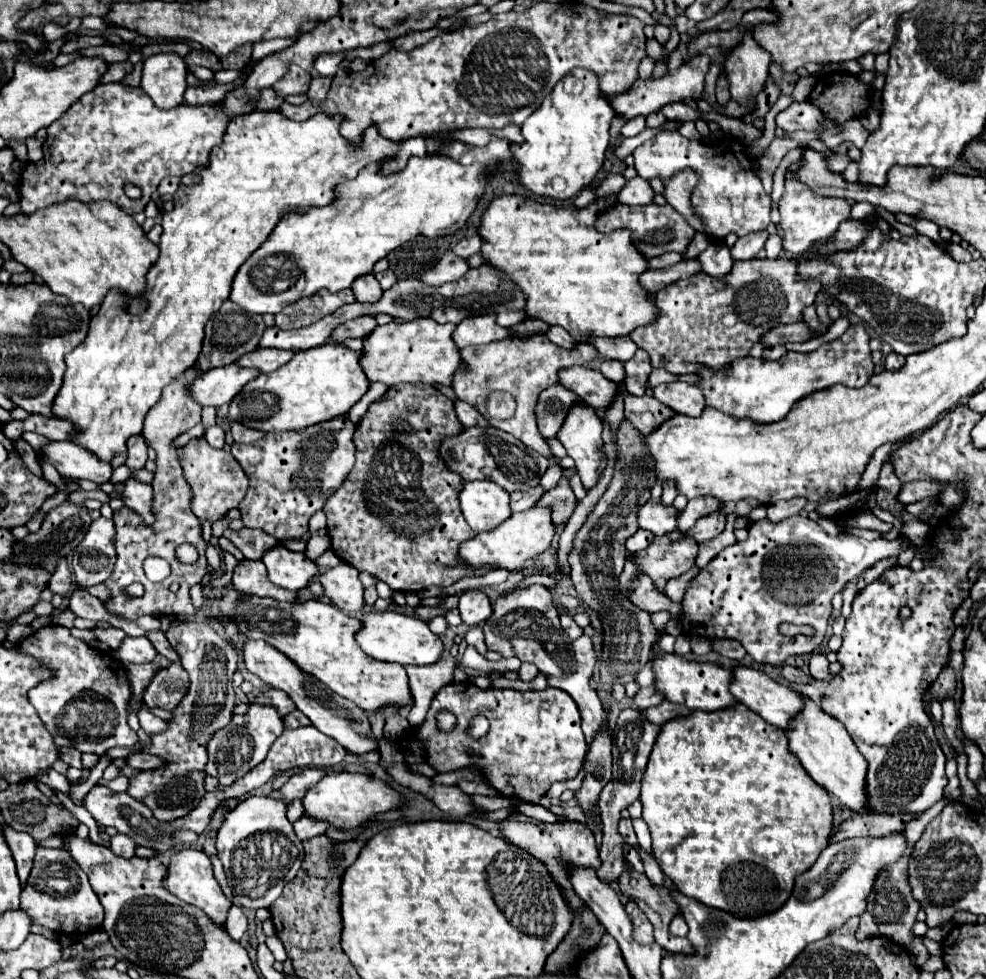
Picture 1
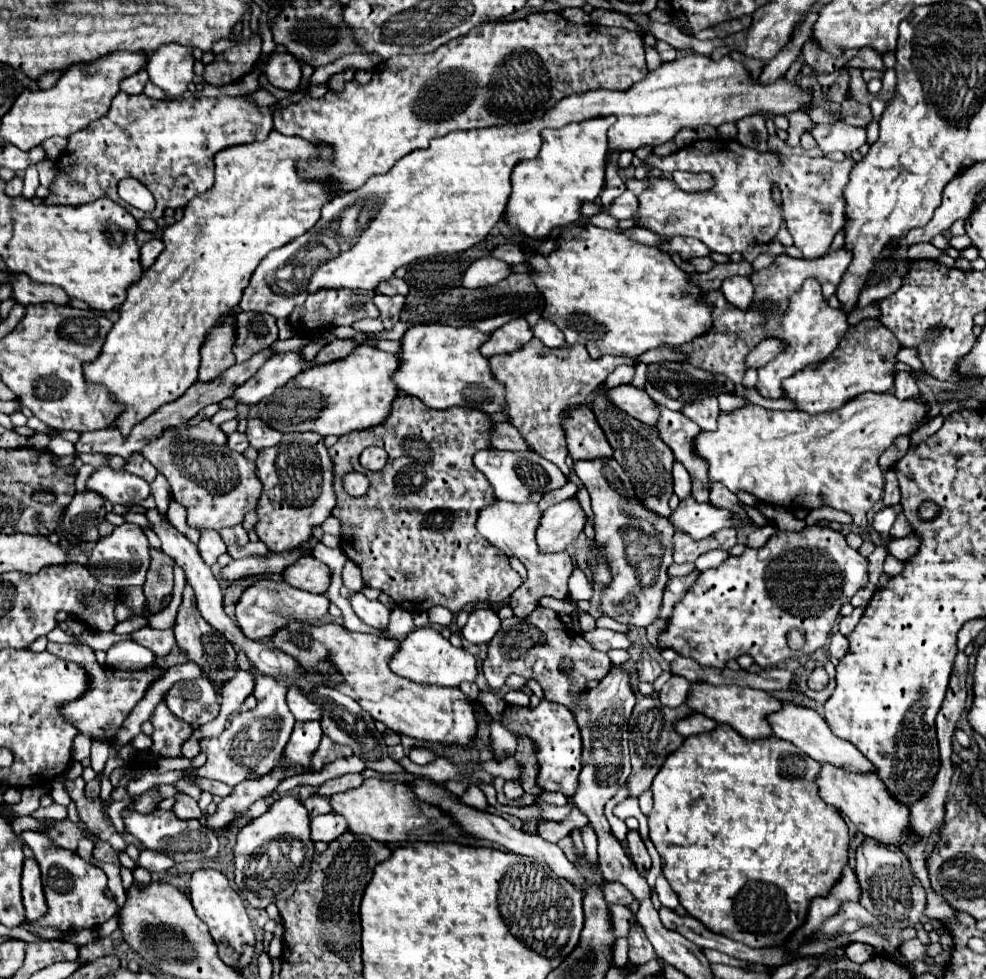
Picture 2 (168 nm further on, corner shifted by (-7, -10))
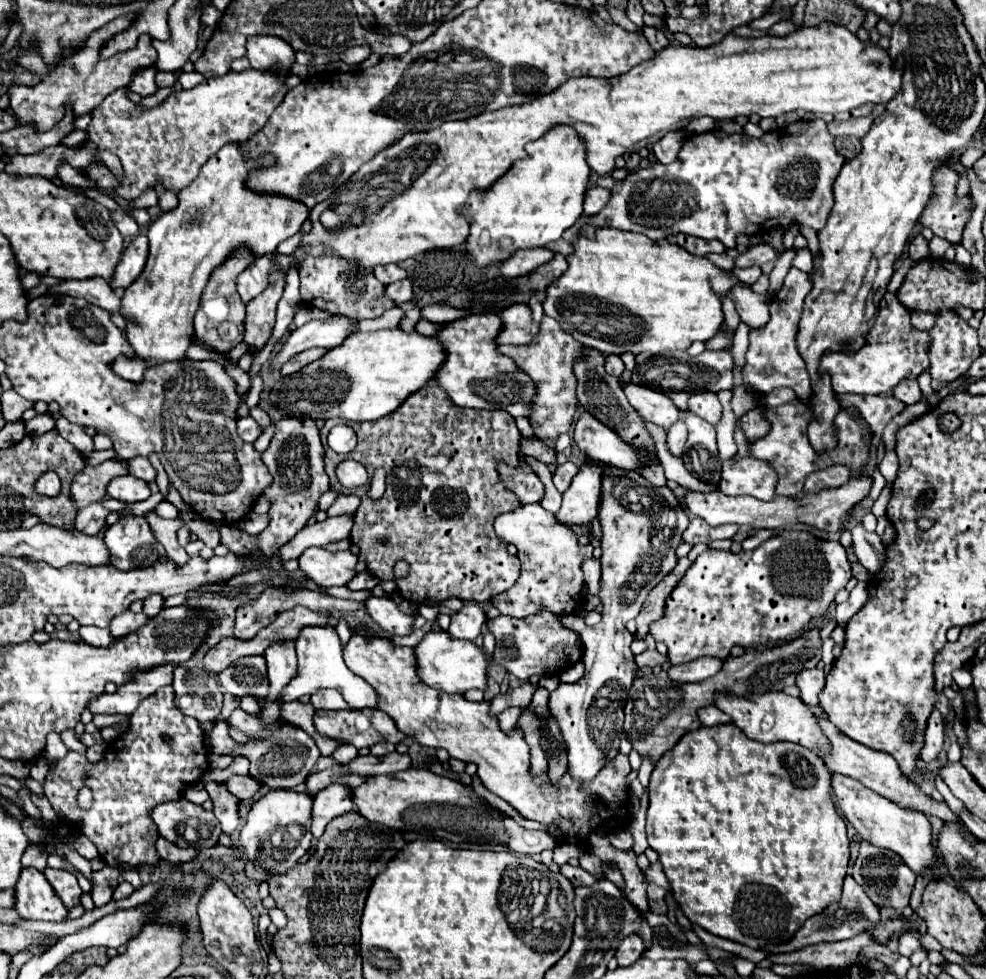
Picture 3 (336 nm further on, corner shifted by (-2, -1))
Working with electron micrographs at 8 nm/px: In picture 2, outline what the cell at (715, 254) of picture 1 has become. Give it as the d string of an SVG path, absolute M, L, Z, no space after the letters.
M729 277L725 279L725 283L721 285L721 291L725 295L725 299L735 305L737 309L747 311L753 303L753 283L749 277Z

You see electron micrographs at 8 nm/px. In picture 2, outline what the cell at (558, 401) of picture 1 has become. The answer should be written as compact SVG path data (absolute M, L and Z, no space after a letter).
M585 405L577 407L577 411L573 411L573 415L565 421L565 435L569 455L575 461L613 457L613 449L605 439L605 433L597 425L593 411Z

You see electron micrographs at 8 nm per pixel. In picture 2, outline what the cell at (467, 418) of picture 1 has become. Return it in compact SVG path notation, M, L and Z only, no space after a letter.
M497 423L493 427L493 445L503 451L531 451L523 435L509 423Z

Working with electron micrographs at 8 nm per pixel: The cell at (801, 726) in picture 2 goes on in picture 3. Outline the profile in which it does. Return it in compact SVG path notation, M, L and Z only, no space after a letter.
M818 716L818 726L820 730L826 734L826 738L830 740L830 750L828 752L818 752L818 756L822 758L822 762L828 766L830 772L840 772L840 774L846 774L850 778L856 778L860 780L864 786L872 788L874 792L878 792L880 796L886 796L894 802L898 802L900 806L910 806L910 808L916 808L920 812L926 812L926 814L934 814L938 816L942 822L960 822L958 816L946 806L946 802L938 804L934 802L930 796L922 794L908 778L902 776L896 760L884 752L878 752L878 750L872 750L868 746L862 746L858 742L854 742L852 738L848 738L846 734L842 734L830 720Z

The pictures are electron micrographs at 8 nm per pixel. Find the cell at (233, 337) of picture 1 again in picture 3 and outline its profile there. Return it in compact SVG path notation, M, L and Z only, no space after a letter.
M272 274L270 286L256 296L252 302L246 304L246 320L244 320L244 342L254 350L262 348L272 334L276 322L276 304L284 290L284 276Z

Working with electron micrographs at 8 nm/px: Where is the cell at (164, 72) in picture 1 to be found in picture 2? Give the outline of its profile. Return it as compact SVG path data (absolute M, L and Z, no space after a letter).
M167 43L151 53L145 69L157 87L161 87L167 95L177 97L187 91L187 85L193 79L193 63L195 59L189 47Z

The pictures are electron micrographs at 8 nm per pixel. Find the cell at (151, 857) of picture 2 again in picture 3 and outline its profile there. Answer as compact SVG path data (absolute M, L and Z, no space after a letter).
M158 838L158 840L156 840L156 852L160 854L162 860L166 860L166 862L170 862L170 864L174 864L174 866L178 866L178 864L182 864L182 862L188 862L188 860L196 858L196 854L198 854L198 852L192 850L192 848L188 848L188 850L178 848L176 844L166 842L164 838Z

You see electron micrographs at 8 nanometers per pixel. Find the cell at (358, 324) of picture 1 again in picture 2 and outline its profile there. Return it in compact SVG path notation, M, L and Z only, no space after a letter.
M335 339L333 343L329 343L327 347L323 347L315 359L313 359L313 365L325 365L325 363L331 363L331 361L337 361L341 357L347 357L357 345L349 339Z

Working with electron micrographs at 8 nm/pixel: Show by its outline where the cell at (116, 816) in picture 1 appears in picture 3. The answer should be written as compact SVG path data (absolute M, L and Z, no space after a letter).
M184 798L152 808L150 818L158 828L158 834L180 848L210 848L218 842L222 832L220 822L212 812L206 812Z

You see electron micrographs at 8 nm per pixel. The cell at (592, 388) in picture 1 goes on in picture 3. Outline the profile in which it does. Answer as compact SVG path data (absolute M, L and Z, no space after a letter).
M626 382L622 386L628 402L644 420L654 422L664 430L668 430L678 420L678 408L666 394L632 382Z

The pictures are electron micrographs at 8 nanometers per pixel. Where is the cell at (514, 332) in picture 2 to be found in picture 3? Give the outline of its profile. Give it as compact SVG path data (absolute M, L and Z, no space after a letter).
M512 304L510 308L504 308L500 318L504 326L496 336L496 344L528 344L540 328L540 324L532 322L530 308L526 304Z

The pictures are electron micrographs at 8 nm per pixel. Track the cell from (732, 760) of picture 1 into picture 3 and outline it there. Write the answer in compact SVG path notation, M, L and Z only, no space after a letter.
M726 724L718 736L714 736L712 728L700 728L696 732L684 734L674 750L664 754L660 762L656 762L648 786L648 844L652 850L656 850L658 860L664 866L664 874L672 886L674 898L680 906L680 910L686 914L686 918L710 934L746 944L750 948L760 948L768 942L784 942L794 936L794 932L802 926L802 922L814 914L820 914L828 904L836 902L842 892L842 882L846 878L848 860L850 860L850 840L846 836L846 824L836 812L834 800L832 800L832 786L830 786L830 772L824 766L824 762L818 758L814 750L808 750L800 744L792 742L772 742L762 744L756 740L746 738L738 728L732 724Z

